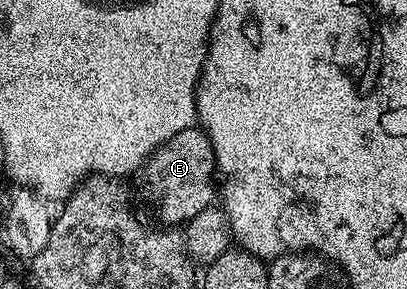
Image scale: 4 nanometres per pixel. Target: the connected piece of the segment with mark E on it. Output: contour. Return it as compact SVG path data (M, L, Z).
M191 128L172 136L162 146L157 146L151 150L150 157L142 163L140 175L146 181L146 186L150 189L150 198L158 202L159 223L170 228L178 228L192 220L200 212L204 212L209 206L216 202L216 167L214 165L214 149L210 143L210 137L201 128Z

